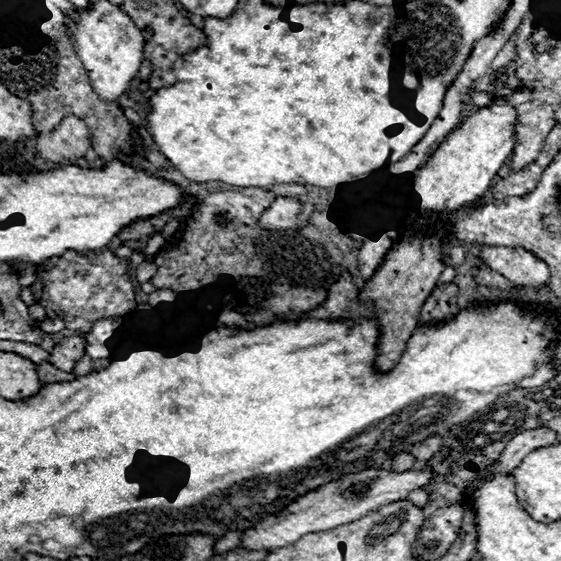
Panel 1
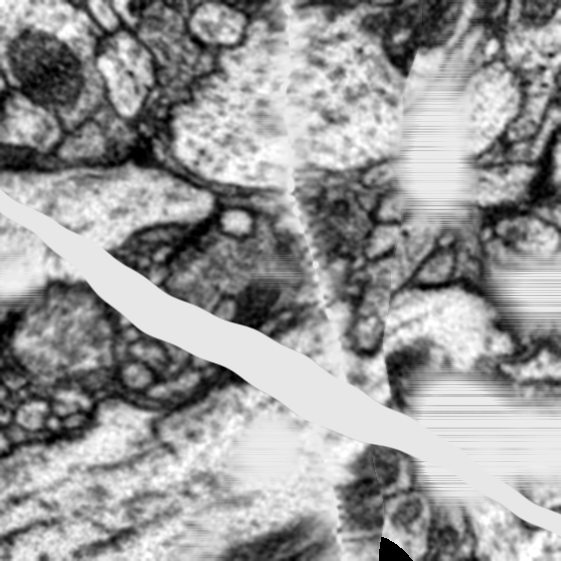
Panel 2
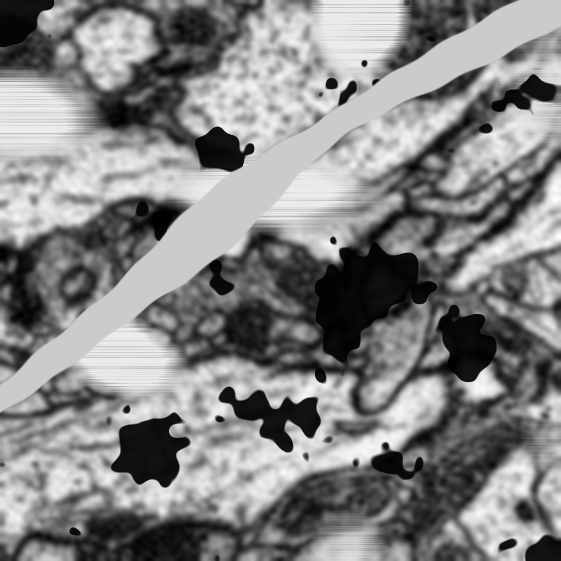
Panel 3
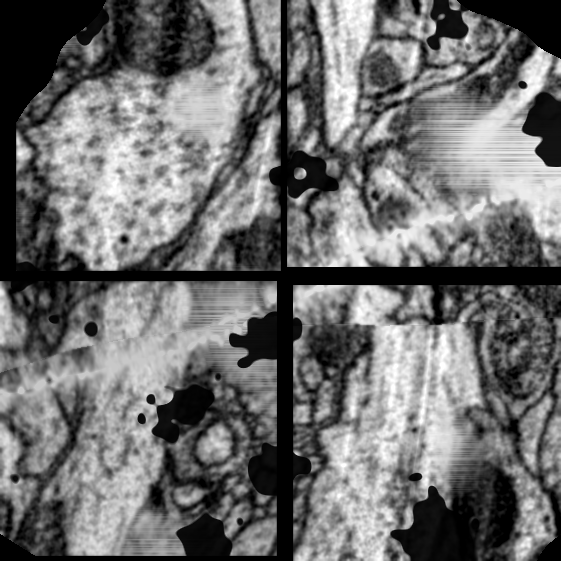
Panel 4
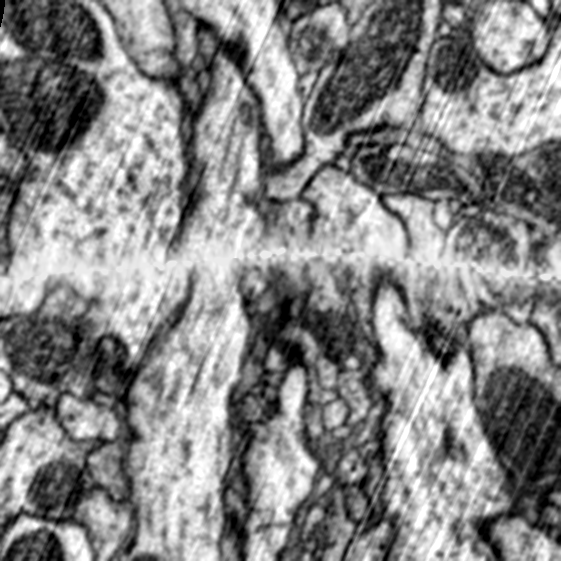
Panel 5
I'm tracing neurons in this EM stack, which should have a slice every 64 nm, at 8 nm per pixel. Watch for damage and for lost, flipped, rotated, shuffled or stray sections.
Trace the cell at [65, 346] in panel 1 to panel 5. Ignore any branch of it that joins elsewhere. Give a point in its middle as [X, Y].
[358, 506]

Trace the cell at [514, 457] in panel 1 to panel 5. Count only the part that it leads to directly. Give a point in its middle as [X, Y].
[454, 12]

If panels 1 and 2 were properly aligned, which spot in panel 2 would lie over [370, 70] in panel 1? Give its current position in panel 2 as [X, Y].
[376, 70]

